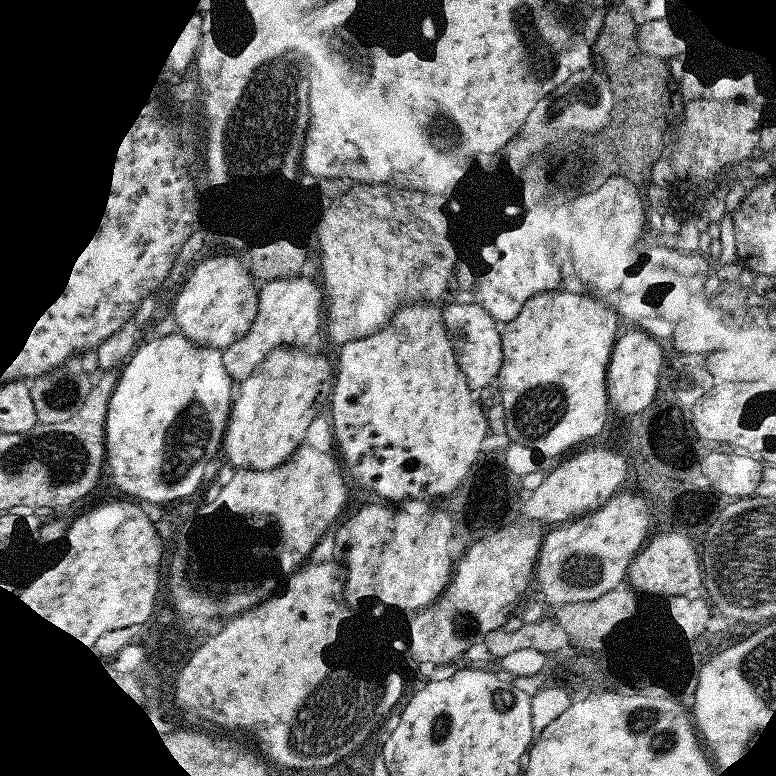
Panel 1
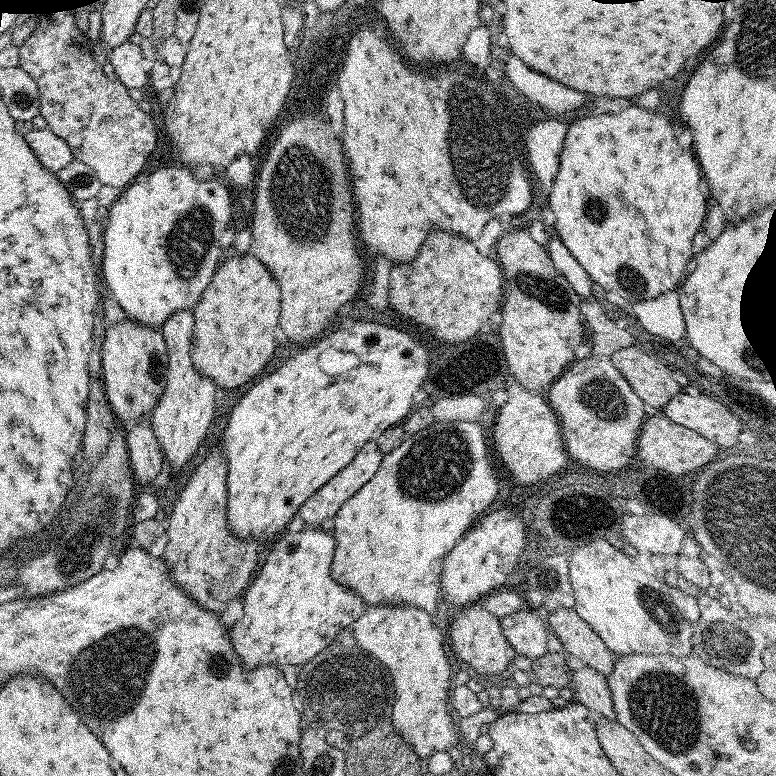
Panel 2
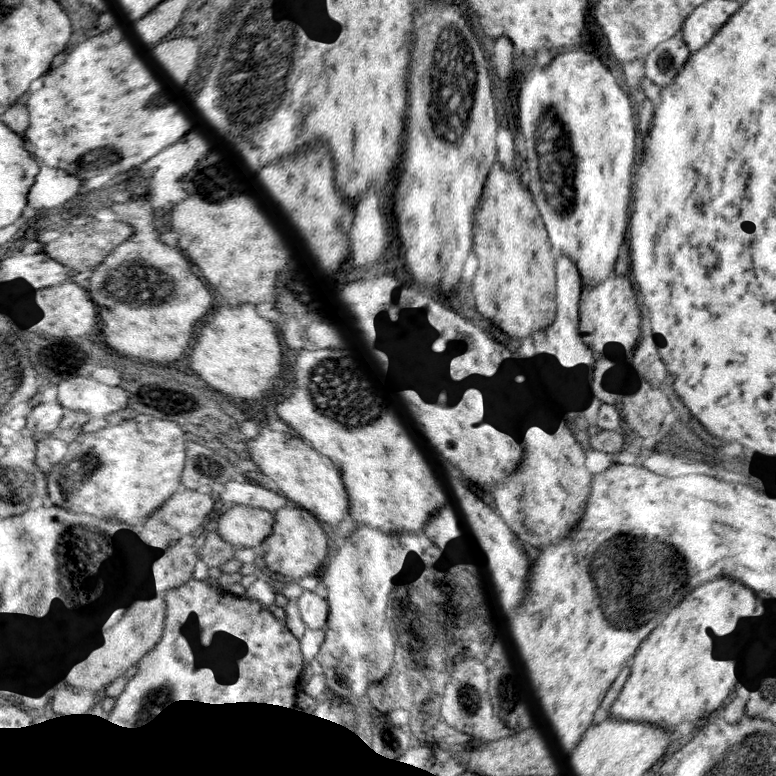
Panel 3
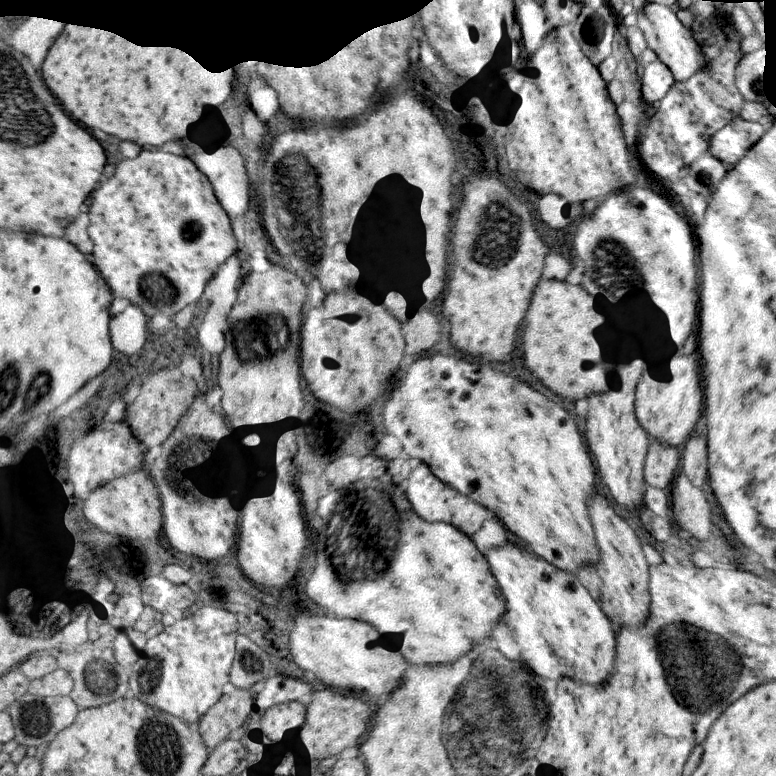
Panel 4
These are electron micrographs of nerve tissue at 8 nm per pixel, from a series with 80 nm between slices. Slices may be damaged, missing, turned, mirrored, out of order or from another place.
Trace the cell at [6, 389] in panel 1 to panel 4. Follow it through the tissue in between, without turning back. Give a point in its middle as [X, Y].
[729, 143]

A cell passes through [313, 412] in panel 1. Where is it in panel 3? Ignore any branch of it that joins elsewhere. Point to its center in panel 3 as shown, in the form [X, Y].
[517, 276]

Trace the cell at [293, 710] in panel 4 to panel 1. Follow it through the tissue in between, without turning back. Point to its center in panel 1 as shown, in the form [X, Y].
[696, 333]

